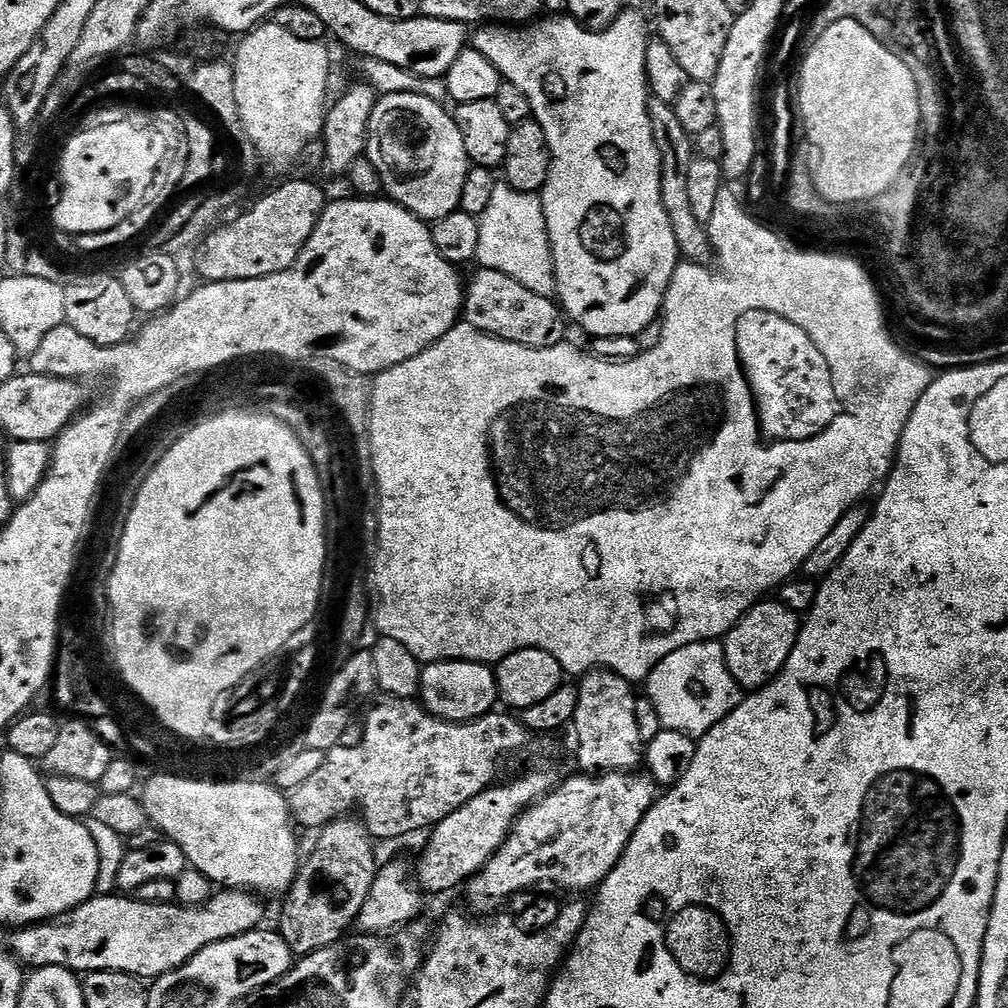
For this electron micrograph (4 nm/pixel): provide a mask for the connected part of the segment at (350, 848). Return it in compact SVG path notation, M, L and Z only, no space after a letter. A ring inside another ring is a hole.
M349 814L341 816L338 820L331 820L326 827L319 829L316 840L316 849L307 853L295 883L292 884L284 899L284 909L280 912L280 925L278 931L285 942L290 946L297 957L309 956L349 935L348 927L355 925L360 919L362 906L366 906L366 898L376 881L378 863L376 852L372 849L373 837L370 835L367 824L363 819Z

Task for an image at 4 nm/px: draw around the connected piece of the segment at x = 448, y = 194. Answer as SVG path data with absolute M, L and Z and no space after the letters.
M386 92L376 101L368 131L366 159L382 174L387 199L395 200L425 222L460 211L470 167L462 130L458 130L455 115L444 106L417 92Z

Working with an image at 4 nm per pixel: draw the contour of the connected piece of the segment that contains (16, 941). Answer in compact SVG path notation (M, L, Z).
M248 890L217 891L212 899L198 908L190 908L179 902L147 904L138 898L129 898L124 894L115 895L97 894L66 916L42 924L17 927L9 931L12 933L8 936L7 947L17 960L33 969L58 966L70 968L77 974L125 972L152 982L157 976L175 972L190 958L194 958L194 954L198 954L214 942L222 942L231 936L241 936L247 932L257 931L261 927L260 919L264 916L264 908L260 905L261 897Z

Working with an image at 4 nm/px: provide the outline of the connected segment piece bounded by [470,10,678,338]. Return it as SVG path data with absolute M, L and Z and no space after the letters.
M631 10L621 12L620 17L609 28L603 30L589 30L568 14L556 14L551 18L544 19L520 27L477 27L480 29L477 32L475 29L470 44L477 52L490 58L490 62L494 62L494 66L507 83L518 86L530 98L534 120L540 124L548 138L552 167L542 191L542 203L548 227L548 237L552 243L552 261L556 264L556 296L565 317L575 327L577 324L578 327L585 328L592 336L631 336L631 338L636 338L642 330L646 329L646 326L649 326L661 315L664 299L678 263L674 226L670 226L666 206L662 206L662 158L656 145L648 113L650 103L648 74L646 72L646 48L650 39L648 24L644 21L642 13L631 12Z

